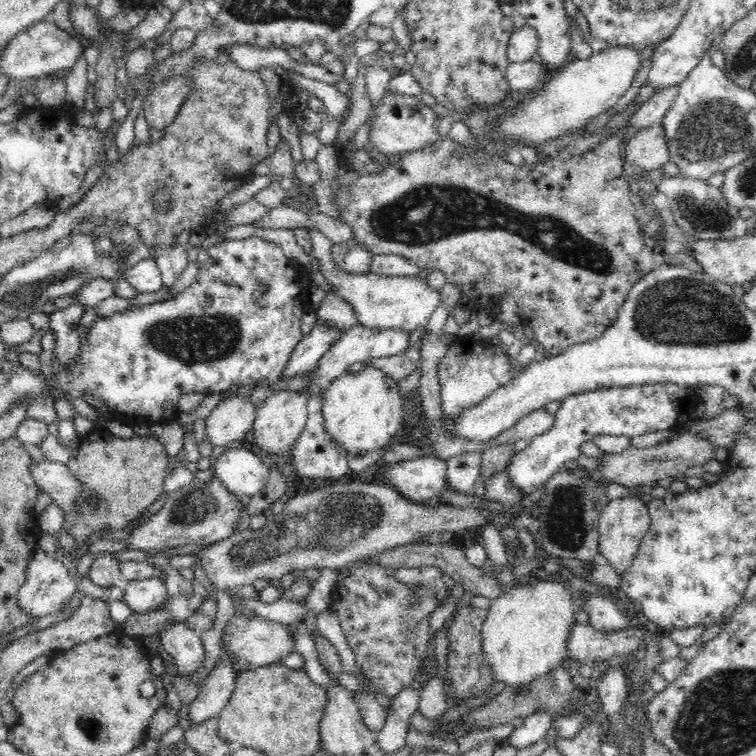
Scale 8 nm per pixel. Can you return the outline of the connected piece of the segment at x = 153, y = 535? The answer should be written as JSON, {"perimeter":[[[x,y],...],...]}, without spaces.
{"perimeter":[[[214,476],[204,483],[194,477],[189,485],[173,491],[166,504],[156,514],[133,529],[127,539],[128,550],[159,551],[165,548],[184,546],[185,544],[212,544],[223,541],[236,532],[235,526],[240,519],[243,506],[232,491]]]}

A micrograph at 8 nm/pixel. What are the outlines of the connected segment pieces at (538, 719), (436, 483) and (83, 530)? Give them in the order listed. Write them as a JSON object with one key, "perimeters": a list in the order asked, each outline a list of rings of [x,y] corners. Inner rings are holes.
{"perimeters":[[[[537,711],[525,718],[524,724],[518,726],[509,737],[510,745],[522,750],[540,740],[544,740],[548,731],[552,730],[553,721],[550,713]]],[[[426,453],[421,458],[390,463],[381,470],[386,482],[413,503],[440,496],[447,479],[447,461]]],[[[100,425],[100,428],[94,427],[86,439],[80,439],[78,454],[70,457],[66,465],[80,480],[81,493],[77,498],[76,512],[65,516],[60,526],[80,545],[92,532],[124,528],[159,498],[167,475],[168,453],[154,436],[135,434],[129,439],[122,439],[104,432]],[[90,495],[98,495],[98,507],[86,504]]]]}

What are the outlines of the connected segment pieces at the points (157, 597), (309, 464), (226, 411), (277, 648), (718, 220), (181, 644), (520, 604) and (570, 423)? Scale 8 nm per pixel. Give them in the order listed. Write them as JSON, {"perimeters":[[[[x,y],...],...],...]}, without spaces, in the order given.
{"perimeters":[[[[155,574],[148,579],[130,581],[122,600],[131,608],[132,612],[142,614],[156,609],[168,598],[165,581]]],[[[322,409],[308,415],[306,426],[293,444],[289,456],[296,474],[303,477],[308,483],[316,480],[316,478],[345,480],[351,474],[350,464],[348,464],[348,451],[328,435],[328,431],[324,427]]],[[[248,395],[223,399],[205,419],[205,436],[213,447],[232,447],[252,430],[255,412],[254,403]]],[[[232,615],[221,637],[221,654],[230,654],[234,660],[246,658],[254,667],[278,663],[296,651],[291,627],[258,616],[250,619],[244,615]]],[[[682,173],[657,181],[658,189],[669,200],[678,227],[695,240],[734,240],[749,233],[750,222],[743,220],[738,209],[728,203],[722,189],[708,184],[706,179],[686,177]]],[[[187,620],[172,622],[160,632],[162,648],[174,659],[180,675],[196,679],[204,662],[204,645],[200,634],[187,625]]],[[[544,577],[536,584],[517,585],[492,600],[481,635],[482,655],[488,667],[492,669],[494,681],[502,681],[508,688],[519,684],[527,685],[560,665],[562,658],[569,656],[568,636],[576,624],[577,610],[578,605],[574,603],[574,597],[572,597],[572,587],[568,587],[559,578]]],[[[672,382],[604,387],[590,393],[571,394],[561,401],[554,426],[531,439],[524,450],[515,452],[510,458],[506,468],[510,483],[516,489],[522,489],[524,496],[527,496],[544,485],[564,462],[577,460],[580,446],[592,441],[593,436],[609,434],[632,438],[660,430],[677,430],[682,422],[682,414],[685,410],[688,410],[688,414],[694,414],[694,402],[697,404],[698,401],[693,387]]]]}

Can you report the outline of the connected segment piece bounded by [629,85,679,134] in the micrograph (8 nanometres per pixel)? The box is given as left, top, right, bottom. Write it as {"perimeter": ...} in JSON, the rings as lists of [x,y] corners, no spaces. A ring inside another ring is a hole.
{"perimeter":[[[679,85],[656,89],[653,96],[641,105],[636,114],[631,116],[630,134],[660,124],[666,112],[670,110],[678,91]]]}

